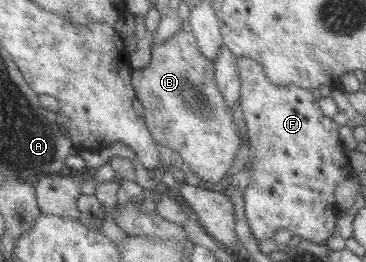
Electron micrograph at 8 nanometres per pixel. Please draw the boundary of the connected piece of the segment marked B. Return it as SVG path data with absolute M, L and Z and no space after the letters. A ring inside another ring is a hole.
M180 29L168 37L162 44L150 44L150 62L146 68L131 72L131 86L135 98L143 109L143 124L154 142L162 147L171 148L183 159L192 174L203 182L222 182L232 166L232 161L241 139L238 129L232 122L232 112L222 101L222 95L214 85L213 65L198 51L192 32Z

